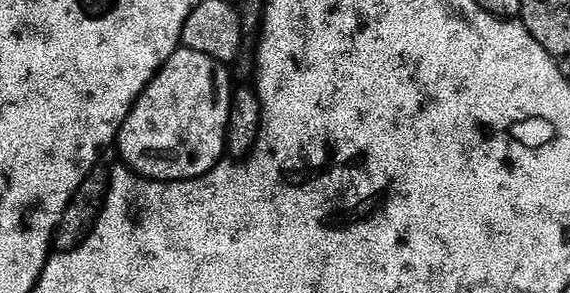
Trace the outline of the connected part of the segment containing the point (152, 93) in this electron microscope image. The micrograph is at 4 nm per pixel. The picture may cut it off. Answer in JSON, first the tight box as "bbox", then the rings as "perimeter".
{"bbox":[118,48,234,182],"perimeter":[[[177,48],[170,56],[170,60],[166,60],[166,64],[162,69],[152,77],[150,84],[136,99],[136,103],[132,105],[132,111],[126,116],[118,135],[118,147],[120,146],[119,161],[134,173],[139,174],[141,178],[151,178],[153,182],[181,182],[191,178],[200,178],[206,172],[213,170],[225,157],[228,144],[228,117],[232,107],[234,82],[228,79],[228,74],[224,70],[227,69],[221,63],[215,62],[210,56],[202,56],[202,52]]]}

